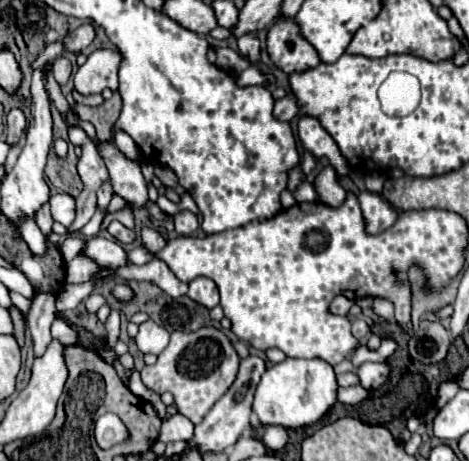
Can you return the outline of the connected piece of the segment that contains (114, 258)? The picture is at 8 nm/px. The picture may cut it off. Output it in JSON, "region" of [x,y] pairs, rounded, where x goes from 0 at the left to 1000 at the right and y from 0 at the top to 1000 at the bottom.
{"region":[[[220,512],[190,516],[177,551],[198,560],[203,568],[211,568],[215,577],[228,577],[241,586],[275,573],[275,560],[271,560],[271,547],[262,542],[262,534],[249,521],[224,521]]]}

